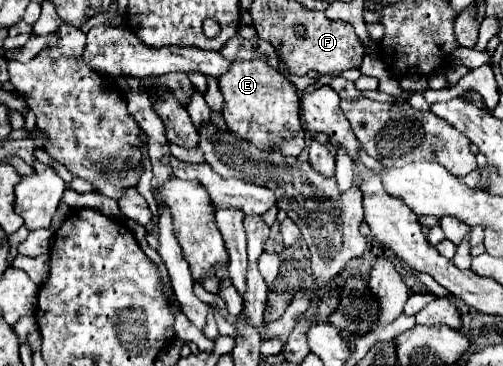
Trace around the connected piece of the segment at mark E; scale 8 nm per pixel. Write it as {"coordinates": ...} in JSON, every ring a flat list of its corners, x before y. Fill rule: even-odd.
{"coordinates":[[263,58,251,60,251,62,233,62,231,70,219,78,219,90,227,102,223,110,223,118,233,134,237,138,251,142,259,150,281,150,287,156,299,156,305,148,305,136,299,120,299,96,297,88,277,70,269,68]]}

